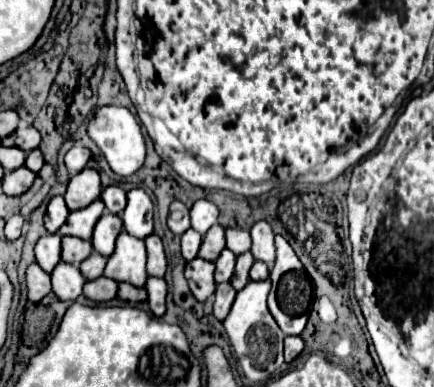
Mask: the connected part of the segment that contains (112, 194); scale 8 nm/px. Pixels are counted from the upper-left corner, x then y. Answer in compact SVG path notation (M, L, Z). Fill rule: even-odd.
M108 186L102 194L102 200L112 214L122 214L126 208L126 190L122 190L120 186Z

